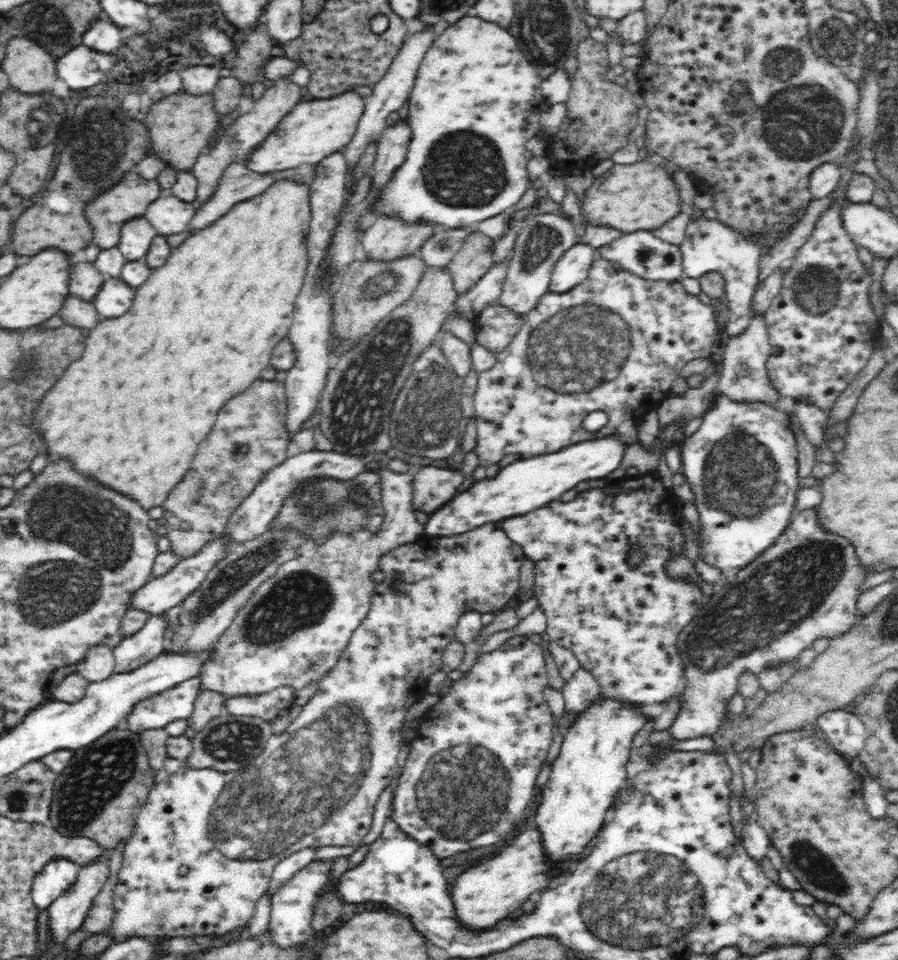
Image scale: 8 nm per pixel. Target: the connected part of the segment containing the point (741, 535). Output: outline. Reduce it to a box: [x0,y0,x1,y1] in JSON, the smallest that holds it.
[680,393,800,572]

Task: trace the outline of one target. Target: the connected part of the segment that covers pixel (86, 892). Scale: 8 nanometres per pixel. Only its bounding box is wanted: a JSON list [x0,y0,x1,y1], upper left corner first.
[46,858,109,944]

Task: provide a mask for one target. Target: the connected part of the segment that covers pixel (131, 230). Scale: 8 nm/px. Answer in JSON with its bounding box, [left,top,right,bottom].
[118,217,157,261]

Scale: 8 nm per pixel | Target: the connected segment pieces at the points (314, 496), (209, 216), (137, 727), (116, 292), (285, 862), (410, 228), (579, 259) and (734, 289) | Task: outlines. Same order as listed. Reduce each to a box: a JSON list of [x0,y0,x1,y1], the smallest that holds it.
[[272,469,379,543],[188,164,306,232],[122,677,202,732],[92,277,135,318],[265,848,316,897],[361,214,441,259],[549,242,596,293],[677,216,765,336]]

